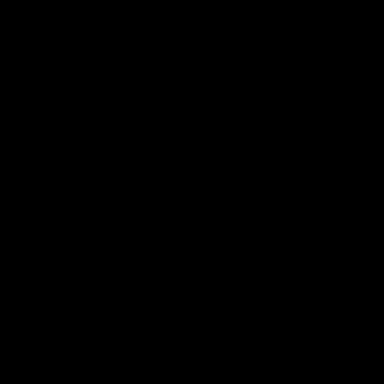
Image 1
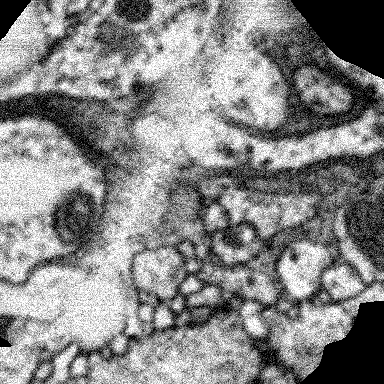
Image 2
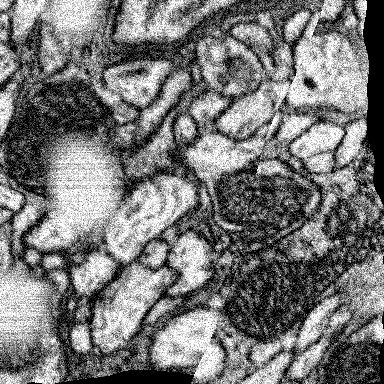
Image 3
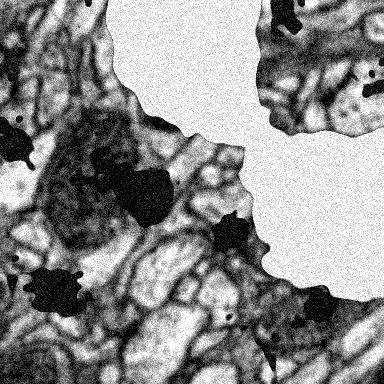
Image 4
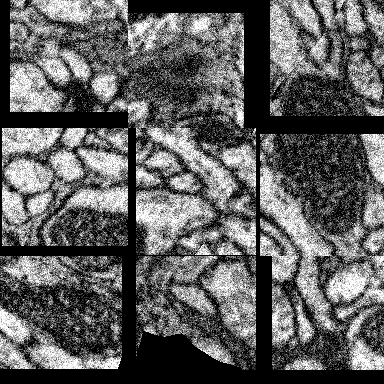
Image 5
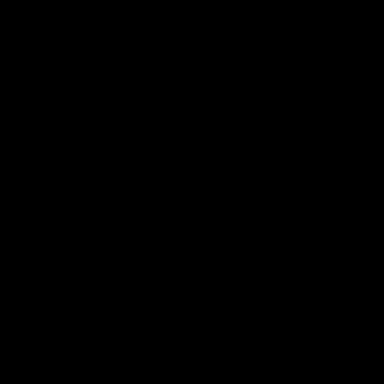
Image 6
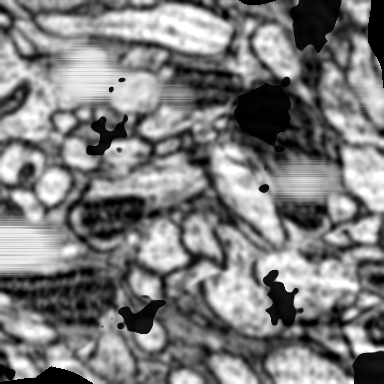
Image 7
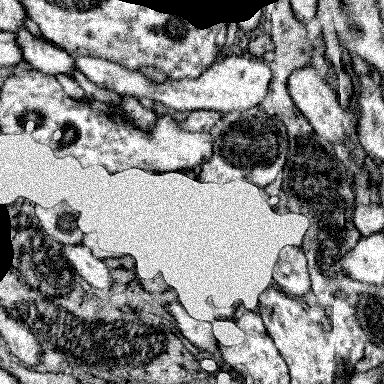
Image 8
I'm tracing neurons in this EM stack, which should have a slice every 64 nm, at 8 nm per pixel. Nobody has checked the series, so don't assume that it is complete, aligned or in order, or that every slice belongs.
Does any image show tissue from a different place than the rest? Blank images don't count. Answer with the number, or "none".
2

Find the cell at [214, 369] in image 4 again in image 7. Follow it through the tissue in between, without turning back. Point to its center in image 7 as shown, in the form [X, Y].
[236, 377]

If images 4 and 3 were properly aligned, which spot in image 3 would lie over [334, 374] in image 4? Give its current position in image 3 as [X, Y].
[305, 353]

